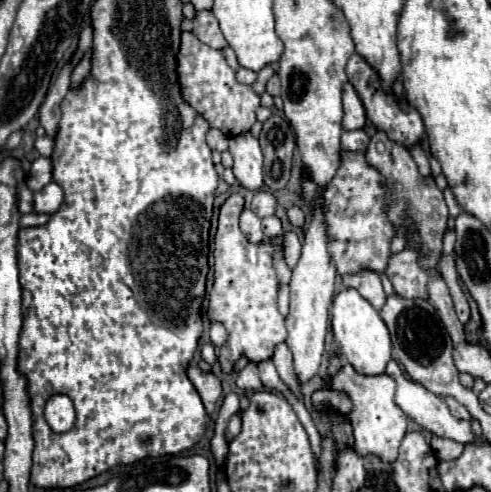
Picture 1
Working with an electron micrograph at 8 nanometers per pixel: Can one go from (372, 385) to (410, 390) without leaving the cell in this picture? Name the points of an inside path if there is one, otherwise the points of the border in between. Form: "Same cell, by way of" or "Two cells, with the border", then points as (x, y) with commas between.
Two cells, with the border (385, 373), (392, 376), (393, 380), (395, 380), (395, 404), (403, 410), (409, 420)

